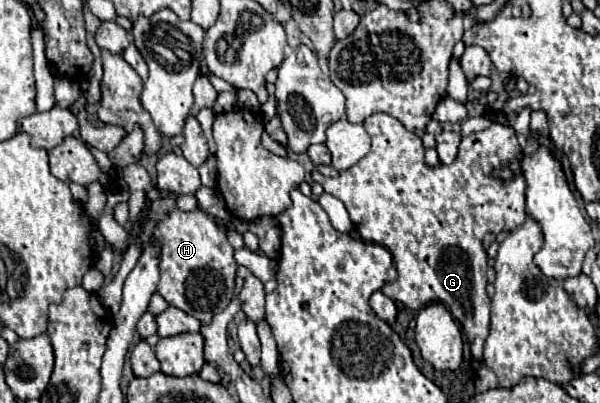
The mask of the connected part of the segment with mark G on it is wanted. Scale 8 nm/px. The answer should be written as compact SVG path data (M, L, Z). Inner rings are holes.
M372 114L368 116L368 120L364 120L364 128L372 138L370 152L352 168L340 172L336 178L326 178L314 170L312 182L322 184L324 192L344 202L352 224L356 224L356 232L364 242L376 242L392 252L398 278L392 284L384 284L382 294L396 302L402 302L410 310L420 310L434 302L450 306L452 316L462 324L462 330L468 338L472 358L482 362L482 348L490 328L490 298L486 294L486 252L482 248L482 238L488 232L498 234L514 230L526 220L524 180L518 176L512 182L502 182L490 176L490 172L502 164L508 164L512 170L518 168L516 164L520 158L520 146L516 140L516 132L510 126L492 124L482 132L474 132L462 138L458 156L452 164L428 166L424 162L422 140L414 132L406 130L404 124L394 116Z

